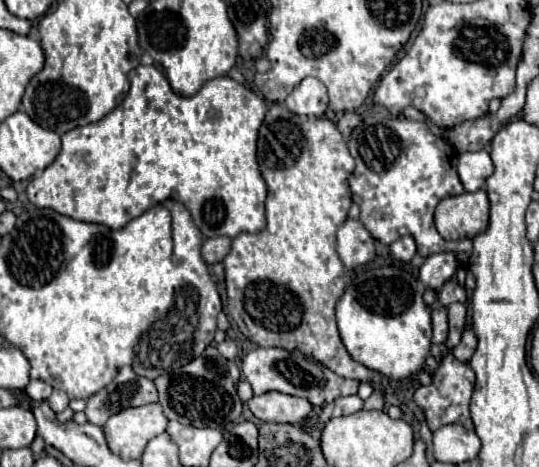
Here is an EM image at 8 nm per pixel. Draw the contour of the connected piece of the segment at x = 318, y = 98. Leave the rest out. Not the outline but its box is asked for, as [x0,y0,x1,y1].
[284,77,328,117]

